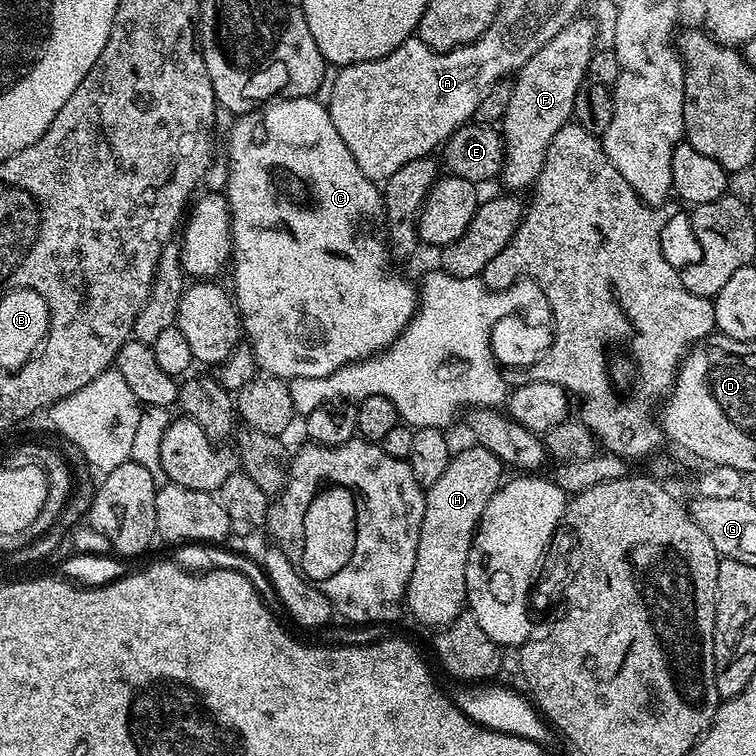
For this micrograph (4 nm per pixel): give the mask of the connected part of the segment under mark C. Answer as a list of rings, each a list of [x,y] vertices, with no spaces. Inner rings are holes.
[[[289,96],[287,98],[277,98],[269,100],[263,106],[245,112],[239,117],[240,120],[232,128],[232,133],[228,136],[228,188],[226,187],[226,195],[228,197],[228,211],[232,214],[232,258],[230,261],[230,273],[232,272],[231,291],[234,293],[236,307],[240,313],[242,321],[242,332],[245,337],[252,339],[252,356],[256,359],[256,364],[261,373],[269,376],[278,376],[282,380],[293,380],[294,378],[326,378],[330,374],[334,374],[336,370],[347,364],[357,364],[359,360],[366,360],[370,356],[376,355],[378,352],[384,351],[390,347],[395,340],[400,337],[400,333],[412,317],[416,315],[418,307],[418,288],[415,283],[411,284],[404,276],[399,276],[396,272],[391,272],[393,257],[390,255],[390,248],[383,239],[380,240],[376,236],[372,236],[372,228],[364,220],[372,220],[375,216],[379,217],[382,212],[382,192],[378,187],[377,181],[366,178],[366,174],[362,174],[362,170],[358,170],[358,162],[354,162],[354,154],[350,154],[350,146],[346,146],[346,142],[342,142],[342,134],[338,134],[334,122],[330,118],[327,107],[321,101],[311,96]]]

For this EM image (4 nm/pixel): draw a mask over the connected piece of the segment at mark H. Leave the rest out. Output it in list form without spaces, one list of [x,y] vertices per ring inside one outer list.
[[[479,446],[464,448],[453,455],[442,478],[424,494],[424,517],[418,534],[418,558],[408,583],[406,608],[416,620],[439,630],[453,624],[462,614],[466,594],[466,562],[470,558],[472,535],[480,525],[486,502],[500,488],[506,466],[490,450]]]

